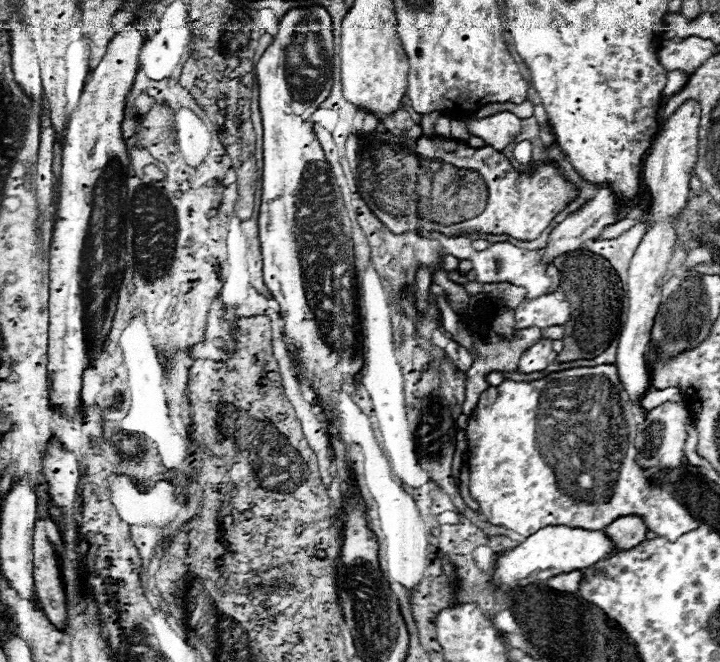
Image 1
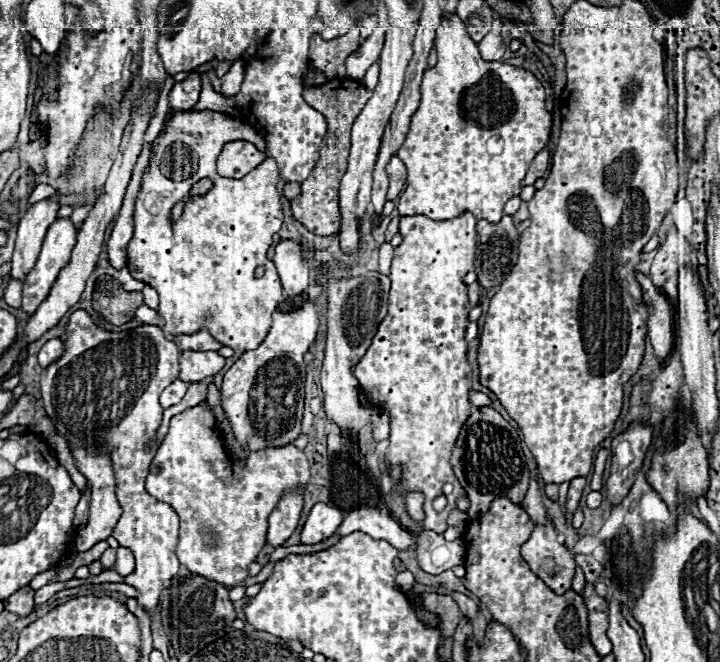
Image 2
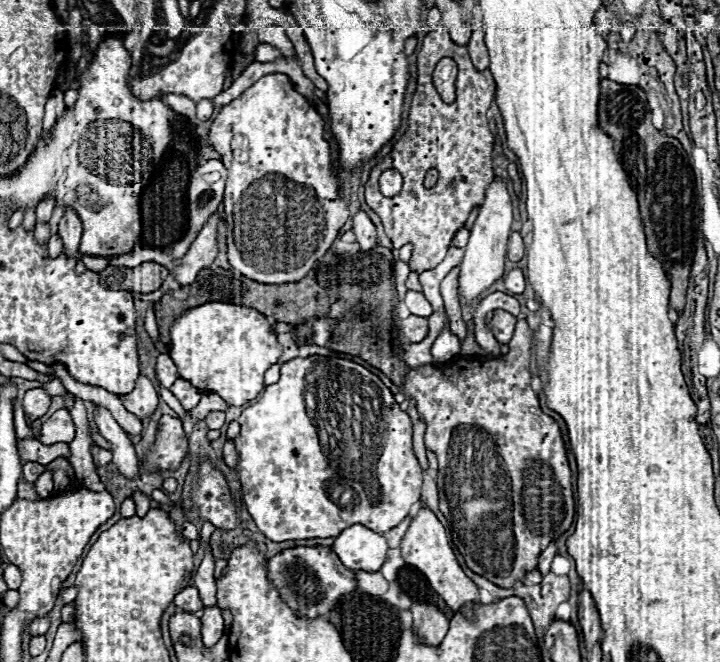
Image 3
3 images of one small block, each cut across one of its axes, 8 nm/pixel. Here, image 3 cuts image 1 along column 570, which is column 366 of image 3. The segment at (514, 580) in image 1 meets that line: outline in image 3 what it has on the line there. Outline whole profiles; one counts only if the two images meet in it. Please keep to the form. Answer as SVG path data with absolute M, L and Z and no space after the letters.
M354 524L334 538L332 550L350 570L378 572L386 560L388 544L382 534L376 534L362 524Z

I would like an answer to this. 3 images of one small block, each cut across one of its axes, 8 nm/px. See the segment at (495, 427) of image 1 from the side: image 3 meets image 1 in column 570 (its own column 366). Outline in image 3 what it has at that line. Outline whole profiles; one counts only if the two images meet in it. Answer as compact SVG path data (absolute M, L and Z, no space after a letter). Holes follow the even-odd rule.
M308 356L308 358L294 358L282 364L282 374L280 380L272 386L266 386L260 398L252 402L250 406L244 408L244 412L238 418L242 430L234 438L236 450L238 450L238 464L240 464L240 482L242 482L242 492L244 492L244 502L254 518L258 530L274 540L274 542L284 542L284 540L308 540L308 538L330 538L338 536L344 528L352 524L364 524L366 528L372 528L374 532L388 532L394 526L398 526L408 514L410 508L420 502L420 488L422 488L422 468L418 464L418 458L412 450L412 420L408 414L400 408L400 404L394 400L394 394L382 384L382 380L366 370L364 366L342 360L342 358L330 358L330 356ZM312 390L314 396L306 396L306 392ZM350 492L352 500L346 506L340 506L342 494Z

